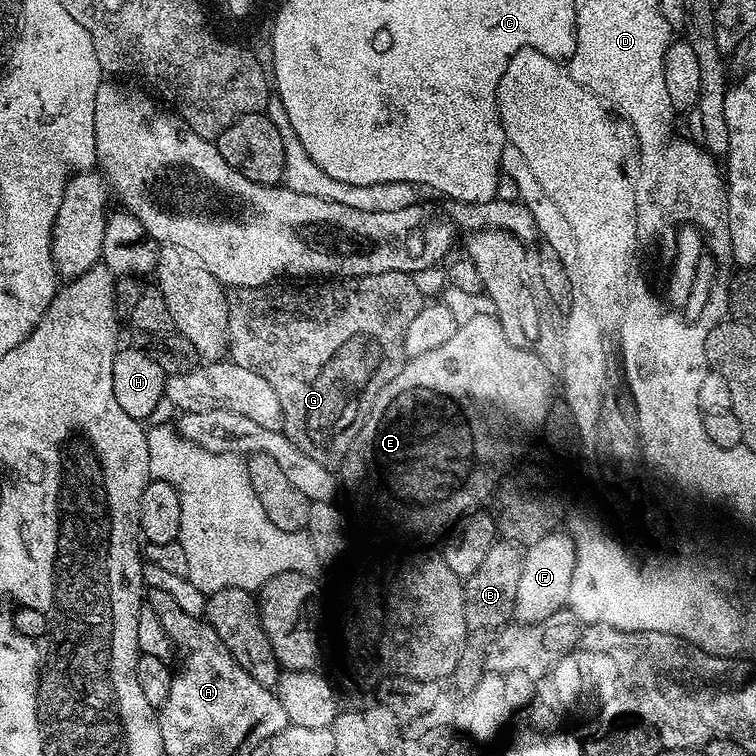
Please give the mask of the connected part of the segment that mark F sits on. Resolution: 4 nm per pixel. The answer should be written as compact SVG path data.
M553 530L547 536L538 538L538 542L527 545L522 552L522 578L518 578L518 594L514 602L515 619L522 624L541 624L543 620L551 620L553 616L565 611L570 582L574 578L574 562L576 561L576 543L571 535Z

